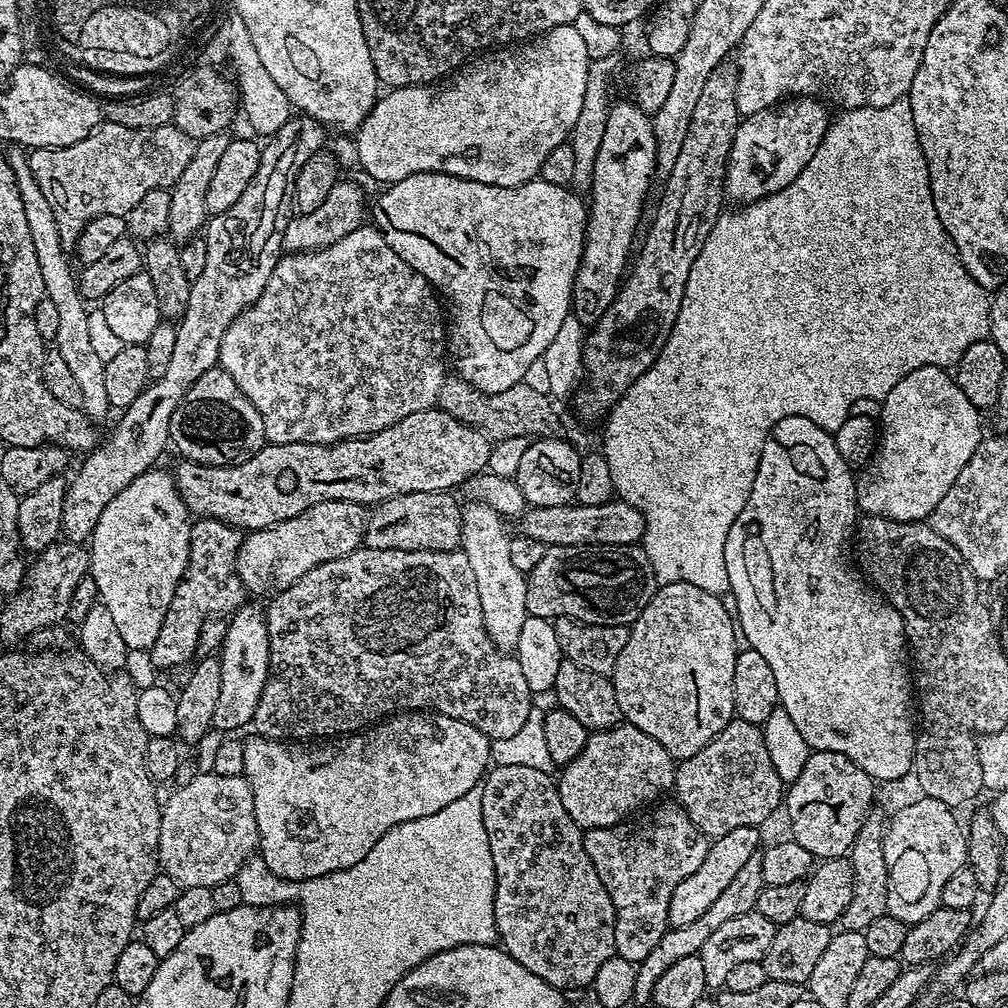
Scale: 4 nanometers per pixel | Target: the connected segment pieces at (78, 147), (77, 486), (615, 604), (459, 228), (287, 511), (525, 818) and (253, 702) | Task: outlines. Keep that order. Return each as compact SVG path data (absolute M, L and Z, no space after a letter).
M101 123L82 142L74 142L74 146L58 146L57 148L33 148L28 152L28 161L38 182L42 186L42 194L46 194L46 200L50 202L50 210L54 210L54 222L58 222L58 234L62 238L62 246L66 249L75 249L78 242L78 234L94 218L102 214L114 214L127 217L138 201L155 188L171 189L174 182L178 182L182 170L194 158L196 141L175 123L163 124L154 130L130 130L130 126L118 126L117 124Z
M303 114L293 115L292 119L282 126L261 147L260 161L258 162L258 174L250 186L222 214L211 217L203 229L202 238L206 242L206 267L198 278L192 281L190 286L190 302L186 302L186 310L180 315L176 324L176 337L174 338L174 351L170 357L170 363L162 374L162 378L152 380L148 387L130 402L130 406L119 413L120 421L116 424L116 433L96 445L91 452L83 457L84 465L76 472L76 477L71 477L66 494L66 506L62 510L62 522L64 523L63 535L76 544L84 544L91 537L98 518L102 518L102 510L110 506L110 498L114 498L134 478L142 473L157 467L160 455L164 447L170 444L170 422L174 418L174 410L186 398L186 390L206 374L206 370L217 367L220 363L220 351L222 350L222 338L226 338L226 330L230 330L230 324L238 314L242 314L257 300L266 290L266 282L270 282L270 274L274 274L274 266L280 260L284 247L284 235L286 226L291 222L294 215L294 182L298 178L298 170L302 170L302 162L310 158L315 152L325 147L325 125L318 123L314 118Z
M640 544L549 546L527 577L526 610L530 616L549 621L565 616L602 626L631 626L658 587L650 558Z
M419 172L410 178L402 178L397 184L387 185L381 192L384 193L377 198L376 209L373 212L371 209L370 212L371 219L372 216L376 219L373 220L375 227L380 229L380 233L384 235L386 242L390 242L394 254L398 254L398 258L402 258L402 262L406 262L414 270L418 270L418 274L422 274L422 278L426 278L445 301L448 299L452 303L452 316L450 312L450 323L446 328L446 348L450 353L450 360L452 356L453 362L456 363L455 375L470 382L470 386L482 390L487 396L498 394L502 390L510 390L510 386L515 384L524 383L526 369L534 361L541 359L547 346L553 342L554 334L572 311L574 278L578 274L588 229L590 208L585 197L571 187L554 185L553 182L546 182L541 178L528 180L522 186L507 188L506 186L490 186L482 182L470 182L466 178L458 178L441 172Z
M435 407L418 410L418 414L409 414L407 418L402 418L402 422L394 422L394 426L386 426L386 430L361 436L358 440L343 440L337 444L265 443L254 458L246 458L246 462L234 466L210 466L181 459L180 465L174 468L174 475L178 490L193 517L224 520L235 528L257 532L278 522L286 522L286 518L294 518L310 510L310 506L318 506L318 502L327 500L375 506L402 494L459 489L465 481L487 469L491 449L492 444L480 429L458 422L458 418Z
M492 766L489 767L478 791L482 802L482 826L486 826L486 838L490 838L490 854L494 858L494 874L496 875L494 922L499 943L504 951L511 954L518 962L522 962L522 966L526 966L530 974L538 974L542 982L561 990L587 989L598 974L598 969L602 967L602 962L616 955L614 946L616 915L614 914L614 902L606 886L602 886L602 878L598 878L598 870L594 870L594 862L590 862L590 854L586 854L584 832L575 824L573 818L570 818L570 814L566 814L566 809L562 806L557 781L547 772L534 770L534 766Z
M246 602L229 619L219 662L222 666L222 687L213 727L220 730L238 730L251 723L258 700L265 689L269 674L269 626L267 611L260 605Z

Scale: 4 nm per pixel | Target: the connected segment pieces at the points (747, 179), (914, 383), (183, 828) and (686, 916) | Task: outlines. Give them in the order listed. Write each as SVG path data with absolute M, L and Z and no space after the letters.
M798 96L743 117L730 146L724 179L727 199L746 205L790 186L806 170L806 162L814 158L814 150L818 150L830 123L828 111L825 101L815 96Z
M922 366L906 374L906 378L884 396L880 405L876 452L863 465L861 472L864 473L859 473L856 481L857 509L866 516L888 516L898 522L927 521L934 506L942 502L946 490L954 486L954 478L962 474L962 466L966 466L974 450L978 450L982 439L980 416L981 409L974 407L970 398L962 394L951 371L938 366Z
M216 772L196 774L189 784L184 784L169 800L165 799L160 814L158 838L158 864L163 875L174 878L181 888L206 886L213 888L218 882L235 880L238 870L260 847L258 818L254 816L254 794L244 776L220 776Z
M738 826L738 830L730 830L730 834L722 834L709 843L706 862L702 862L702 866L698 866L690 878L682 878L674 895L670 897L669 928L690 926L690 922L695 922L718 899L718 894L730 886L730 881L737 876L738 870L742 870L742 866L746 866L746 862L750 862L750 858L761 851L760 831L759 827Z

